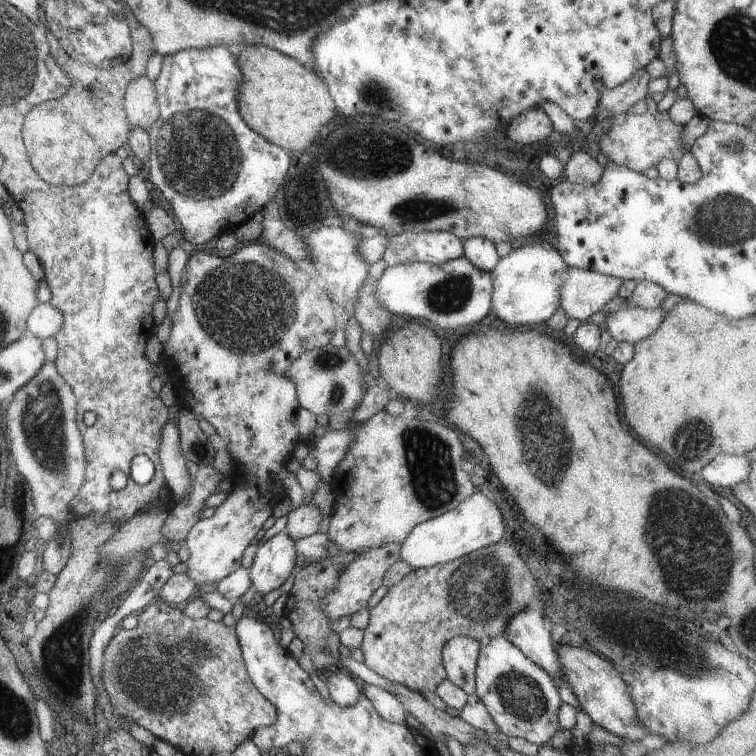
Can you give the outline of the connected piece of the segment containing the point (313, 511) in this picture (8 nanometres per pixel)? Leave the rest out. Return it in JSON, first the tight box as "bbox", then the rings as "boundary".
{"bbox":[283,501,322,541],"boundary":[[[308,501],[298,508],[291,509],[286,515],[287,523],[283,531],[293,541],[317,533],[319,522],[322,520],[318,508]]]}

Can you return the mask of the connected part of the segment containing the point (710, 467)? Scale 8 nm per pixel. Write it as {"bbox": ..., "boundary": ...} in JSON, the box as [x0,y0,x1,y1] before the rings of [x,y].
{"bbox":[699,453,750,489],"boundary":[[[722,453],[705,464],[699,474],[711,486],[731,489],[747,478],[749,470],[750,461],[745,456]]]}

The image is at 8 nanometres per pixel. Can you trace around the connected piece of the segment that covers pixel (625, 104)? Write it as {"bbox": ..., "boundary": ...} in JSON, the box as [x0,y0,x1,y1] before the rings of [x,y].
{"bbox":[591,68,650,120],"boundary":[[[641,68],[637,70],[629,80],[623,82],[616,88],[600,88],[599,100],[597,100],[597,106],[595,106],[595,112],[593,112],[591,120],[603,109],[611,111],[613,115],[627,113],[627,110],[629,110],[635,102],[649,95],[649,82],[650,78],[645,68]]]}

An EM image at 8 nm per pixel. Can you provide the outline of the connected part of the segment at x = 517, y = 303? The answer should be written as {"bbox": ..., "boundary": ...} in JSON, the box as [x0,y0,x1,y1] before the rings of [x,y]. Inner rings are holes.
{"bbox":[489,238,565,326],"boundary":[[[539,238],[514,245],[505,258],[498,258],[489,272],[491,278],[491,307],[493,316],[509,326],[539,326],[557,310],[559,288],[565,280],[565,262],[557,250]]]}

